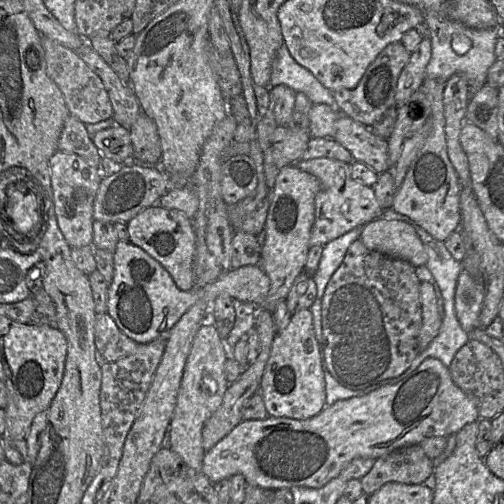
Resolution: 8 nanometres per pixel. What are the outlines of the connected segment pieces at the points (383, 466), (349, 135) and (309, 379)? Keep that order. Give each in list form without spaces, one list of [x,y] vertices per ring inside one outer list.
[[[412,445],[376,459],[360,482],[363,492],[372,495],[390,482],[423,484],[433,472],[433,461],[419,445]]]
[[[342,113],[333,139],[351,153],[354,161],[364,163],[377,174],[389,169],[388,141]]]
[[[310,309],[293,314],[287,327],[276,333],[259,391],[272,417],[305,420],[326,407],[325,378]]]

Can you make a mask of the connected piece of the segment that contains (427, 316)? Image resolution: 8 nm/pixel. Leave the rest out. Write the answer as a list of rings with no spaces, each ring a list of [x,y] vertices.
[[[421,282],[419,291],[422,308],[422,326],[417,341],[419,352],[421,352],[438,335],[442,317],[438,311],[434,286],[429,282]]]

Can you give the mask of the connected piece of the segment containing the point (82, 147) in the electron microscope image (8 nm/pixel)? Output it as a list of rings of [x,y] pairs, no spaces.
[[[69,115],[58,139],[58,151],[81,156],[94,167],[99,167],[103,155],[91,140],[86,126],[73,115]]]

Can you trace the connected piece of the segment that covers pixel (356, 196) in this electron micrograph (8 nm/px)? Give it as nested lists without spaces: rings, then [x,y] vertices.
[[[314,158],[299,160],[295,165],[315,176],[321,185],[315,197],[315,219],[309,239],[310,247],[325,246],[352,229],[363,227],[381,216],[383,209],[373,188],[352,177],[350,164],[330,158]]]

